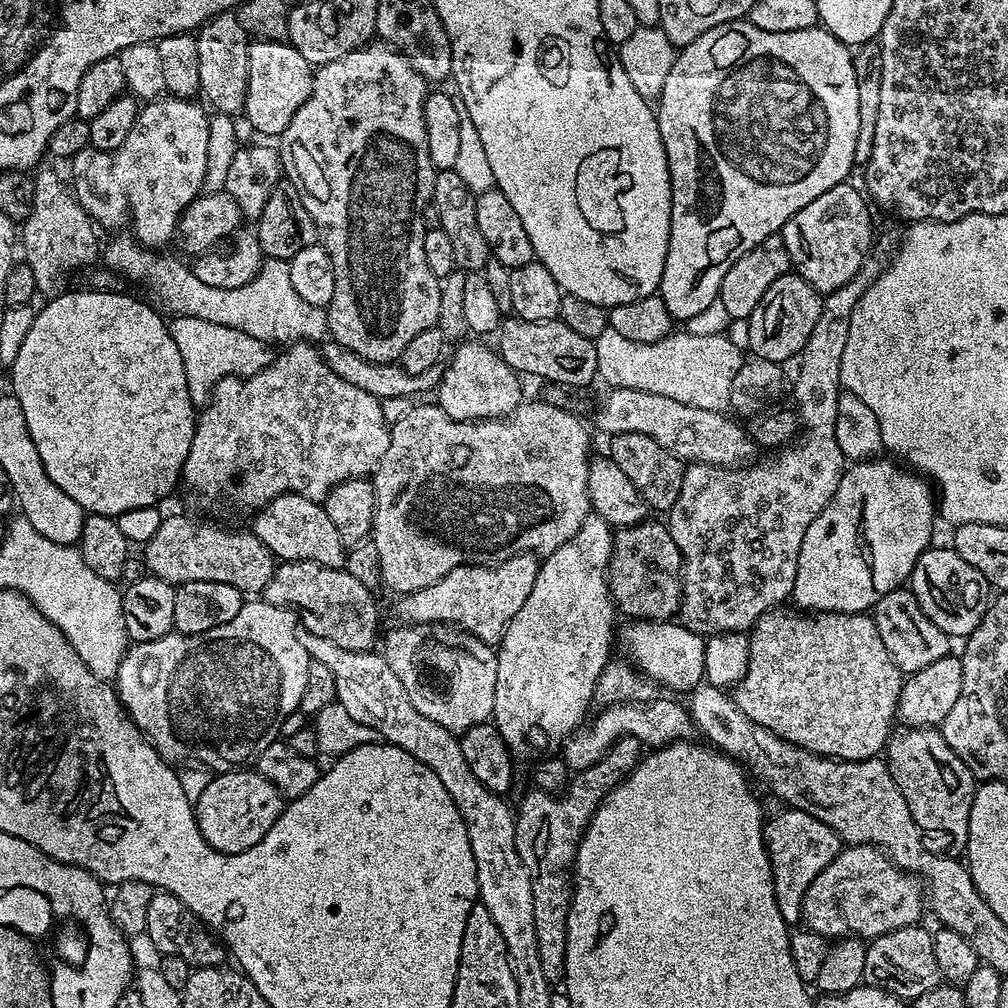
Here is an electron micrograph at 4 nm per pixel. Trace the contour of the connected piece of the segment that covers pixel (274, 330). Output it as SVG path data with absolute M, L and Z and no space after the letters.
M132 238L112 240L102 252L103 263L118 277L133 280L136 284L145 284L153 296L151 299L157 305L165 304L176 316L197 316L206 322L218 322L218 326L242 330L242 334L251 334L269 346L320 342L329 335L327 311L318 306L310 306L310 302L305 302L296 293L290 282L287 260L265 259L260 273L246 285L237 289L218 289L193 282L191 267L183 259L159 260L156 256L159 255L142 250L141 245Z

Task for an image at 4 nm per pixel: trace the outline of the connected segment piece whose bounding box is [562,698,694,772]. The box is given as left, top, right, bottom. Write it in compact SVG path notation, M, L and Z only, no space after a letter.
M656 698L651 702L634 704L607 705L600 710L601 713L592 722L590 720L587 725L578 728L565 740L562 746L564 763L574 772L588 769L595 762L600 761L614 741L620 739L623 735L633 736L640 740L641 745L644 746L663 746L687 741L691 737L688 735L694 732L692 716L689 714L687 707L681 701L679 704L676 700L660 699Z

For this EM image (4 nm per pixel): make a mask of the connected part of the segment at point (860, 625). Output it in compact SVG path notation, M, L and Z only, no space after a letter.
M777 606L763 612L747 633L748 665L744 677L734 685L736 707L742 710L742 714L746 714L746 718L750 718L750 722L758 722L758 726L764 726L766 730L778 734L778 738L796 744L800 748L805 748L807 752L812 752L815 756L833 760L870 760L879 757L885 751L890 733L893 731L891 720L894 720L896 716L896 703L900 697L905 677L899 666L890 658L890 654L882 642L882 634L878 634L878 626L872 620L871 615L862 612L813 612L805 614L800 610L787 612L786 609L787 607Z

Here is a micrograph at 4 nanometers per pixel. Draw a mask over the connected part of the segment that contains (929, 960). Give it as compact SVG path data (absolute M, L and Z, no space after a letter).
M913 926L899 928L890 934L882 934L867 941L864 949L864 983L869 984L871 988L886 990L905 1002L914 1001L926 994L926 990L937 988L942 983L942 977L938 970L938 961L934 958L932 937L933 933L927 932L924 926Z

